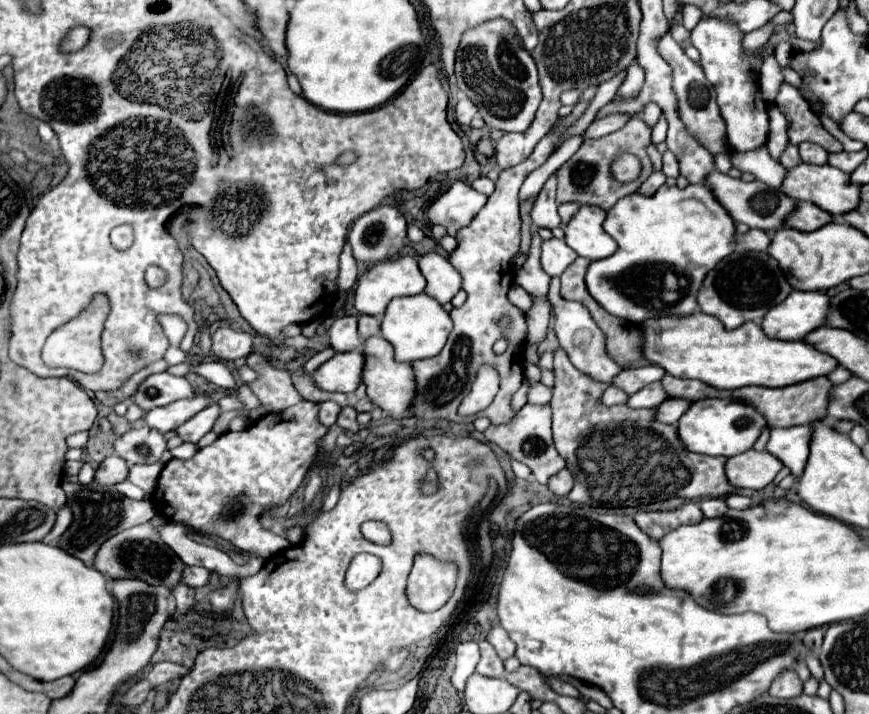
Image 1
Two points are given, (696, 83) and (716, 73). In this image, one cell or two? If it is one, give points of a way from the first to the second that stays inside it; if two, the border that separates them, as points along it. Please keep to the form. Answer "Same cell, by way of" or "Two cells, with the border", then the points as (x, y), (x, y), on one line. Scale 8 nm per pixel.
Two cells, with the border (699, 63), (708, 82), (712, 84), (716, 91), (717, 103), (722, 118), (726, 123), (726, 138), (730, 151)

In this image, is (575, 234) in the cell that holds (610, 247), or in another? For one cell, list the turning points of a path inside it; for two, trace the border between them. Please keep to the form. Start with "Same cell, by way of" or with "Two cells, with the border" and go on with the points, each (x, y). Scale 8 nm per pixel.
Same cell, by way of (590, 240)

